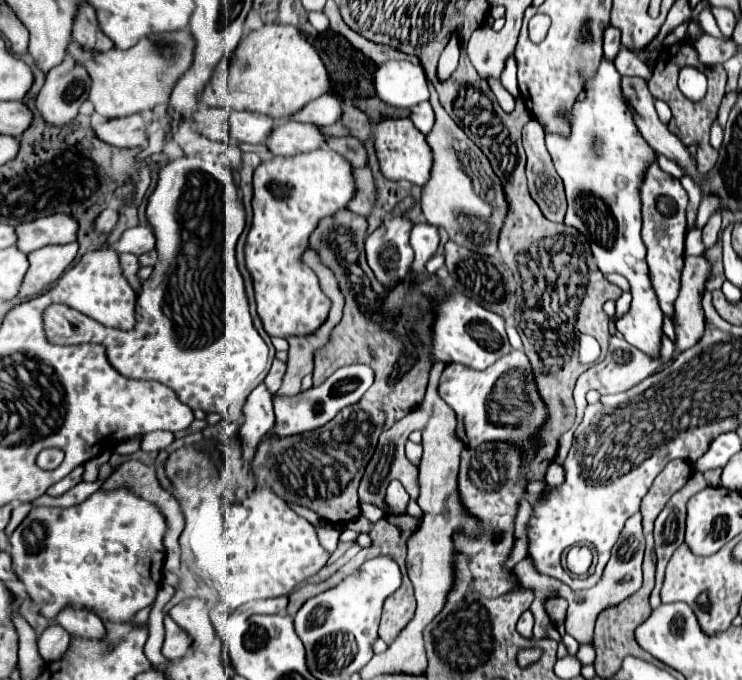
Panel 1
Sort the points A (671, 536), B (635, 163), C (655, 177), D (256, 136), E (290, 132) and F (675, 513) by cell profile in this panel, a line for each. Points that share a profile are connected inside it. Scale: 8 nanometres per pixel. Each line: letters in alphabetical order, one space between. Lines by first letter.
A F
B
C
D
E

